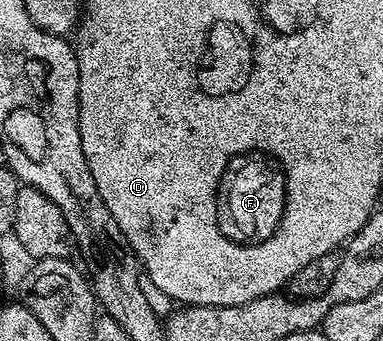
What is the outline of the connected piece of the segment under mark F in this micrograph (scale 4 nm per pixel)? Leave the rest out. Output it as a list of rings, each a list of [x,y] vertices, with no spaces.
[[[249,147],[241,155],[230,151],[218,179],[214,179],[214,228],[219,237],[228,237],[241,247],[262,243],[274,236],[286,204],[286,175],[262,147]]]

